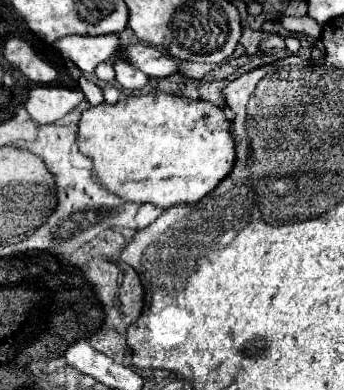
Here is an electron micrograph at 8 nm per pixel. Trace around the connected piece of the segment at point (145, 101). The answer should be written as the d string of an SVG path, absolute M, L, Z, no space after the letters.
M277 64L247 72L223 90L227 106L235 112L233 136L231 120L223 108L207 100L191 100L169 92L147 92L85 110L79 120L79 148L85 156L93 158L93 168L101 184L123 200L151 202L161 208L195 204L213 192L227 176L229 184L237 184L237 180L245 180L245 176L253 172L257 156L253 156L253 136L249 136L245 120L249 120L249 100L253 100L257 84L261 84L273 68L277 68Z

